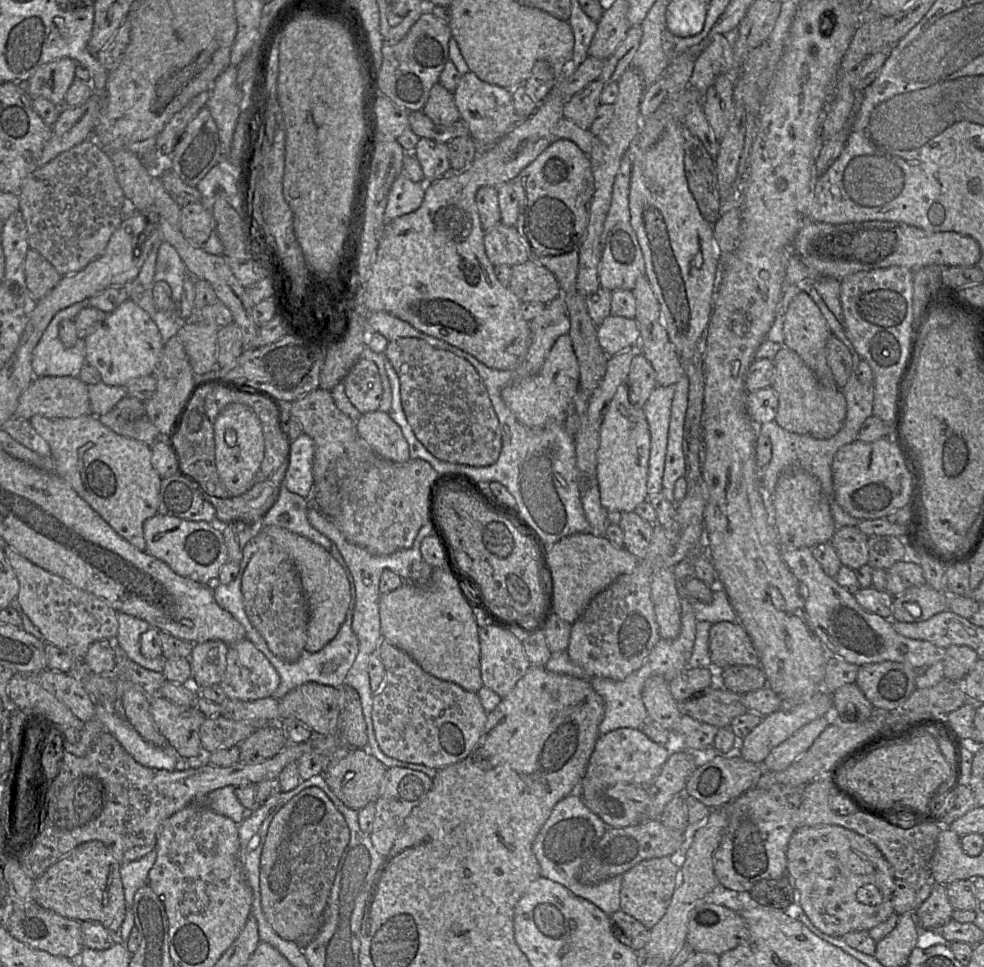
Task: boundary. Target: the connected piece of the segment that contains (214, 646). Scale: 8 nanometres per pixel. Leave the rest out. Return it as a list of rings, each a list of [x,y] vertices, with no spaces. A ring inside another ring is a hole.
[[[220,640],[194,643],[190,659],[191,683],[196,689],[219,684],[226,671],[229,646]]]

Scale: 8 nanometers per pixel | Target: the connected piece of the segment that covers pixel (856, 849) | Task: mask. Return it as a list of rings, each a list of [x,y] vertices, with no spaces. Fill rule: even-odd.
[[[838,825],[800,827],[789,840],[786,857],[786,875],[797,889],[797,903],[810,922],[824,934],[843,937],[853,931],[869,931],[894,913],[892,866],[866,837]]]

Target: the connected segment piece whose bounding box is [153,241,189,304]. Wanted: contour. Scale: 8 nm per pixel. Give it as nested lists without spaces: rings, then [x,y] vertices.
[[[162,241],[158,249],[153,281],[164,281],[171,288],[172,299],[179,304],[183,283],[188,277],[186,267],[180,256],[167,242]]]

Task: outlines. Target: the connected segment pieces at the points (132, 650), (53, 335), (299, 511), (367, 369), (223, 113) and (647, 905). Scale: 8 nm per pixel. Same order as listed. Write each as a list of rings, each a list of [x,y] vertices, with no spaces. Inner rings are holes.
[[[117,611],[118,633],[113,640],[117,649],[125,652],[130,660],[145,669],[162,672],[164,658],[148,659],[140,652],[140,637],[151,626],[145,620]]]
[[[88,300],[78,302],[60,310],[53,317],[32,354],[32,370],[34,377],[44,376],[79,376],[82,367],[86,364],[84,340],[78,338],[73,347],[66,347],[59,339],[59,324],[63,320],[73,320],[76,315],[88,306]]]
[[[284,477],[277,501],[264,515],[260,524],[285,528],[308,538],[330,552],[332,542],[311,525],[307,517],[308,509],[308,498],[290,492],[285,485]]]
[[[359,358],[344,379],[344,391],[361,414],[378,410],[383,387],[377,365]]]
[[[230,65],[214,83],[214,89],[206,103],[218,128],[223,160],[228,160],[233,134],[243,102],[245,91],[237,84],[237,66]]]
[[[676,856],[644,860],[622,875],[620,911],[634,917],[651,930],[666,913],[678,884],[679,859]]]

